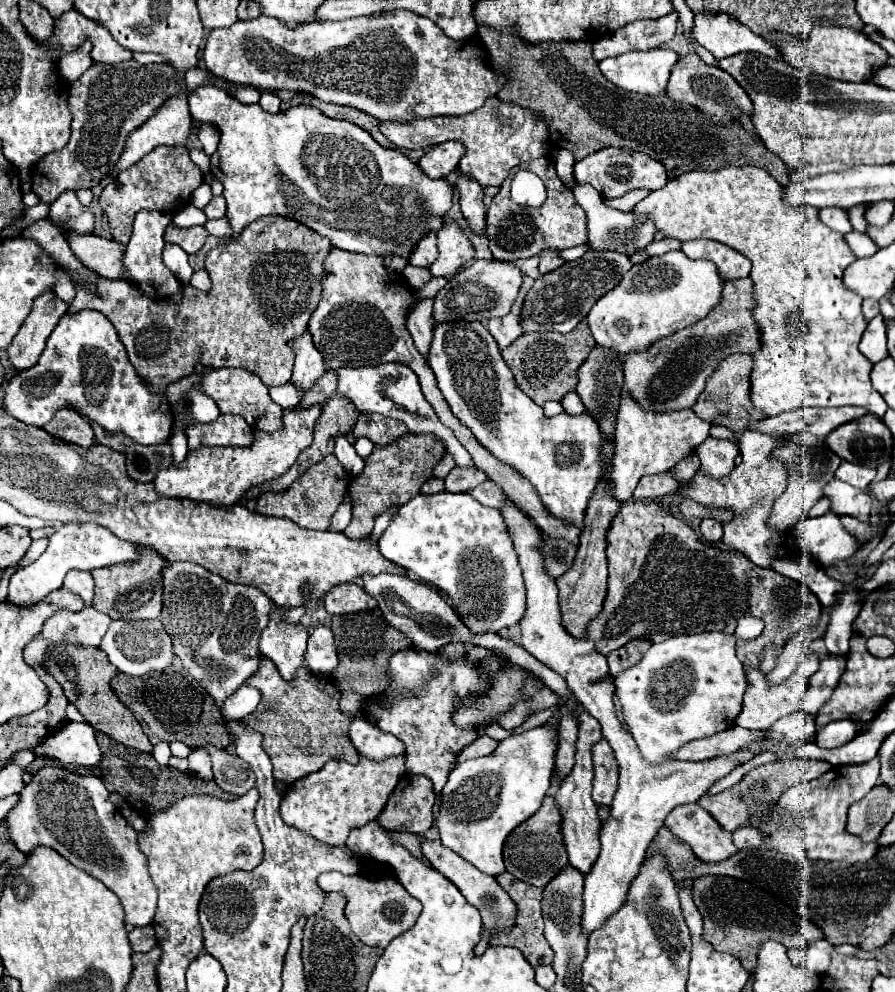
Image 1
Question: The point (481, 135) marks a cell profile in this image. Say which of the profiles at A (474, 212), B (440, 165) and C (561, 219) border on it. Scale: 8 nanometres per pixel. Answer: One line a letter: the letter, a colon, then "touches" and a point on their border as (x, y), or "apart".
A: touches (471, 179)
B: touches (451, 140)
C: touches (528, 161)

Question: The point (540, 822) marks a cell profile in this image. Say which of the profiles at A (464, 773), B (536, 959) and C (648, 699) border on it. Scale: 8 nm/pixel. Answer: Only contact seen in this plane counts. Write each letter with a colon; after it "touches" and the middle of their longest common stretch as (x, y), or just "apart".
A: touches (513, 829)
B: touches (523, 881)
C: apart

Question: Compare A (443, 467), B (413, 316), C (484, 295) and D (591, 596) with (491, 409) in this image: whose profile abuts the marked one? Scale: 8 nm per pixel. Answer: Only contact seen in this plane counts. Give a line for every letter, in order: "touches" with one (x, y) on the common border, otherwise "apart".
A: apart
B: touches (431, 340)
C: touches (456, 320)
D: touches (588, 503)

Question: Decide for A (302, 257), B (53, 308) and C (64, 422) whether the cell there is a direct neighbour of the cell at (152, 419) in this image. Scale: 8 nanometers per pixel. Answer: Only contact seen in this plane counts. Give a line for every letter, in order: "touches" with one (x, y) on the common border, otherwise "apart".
A: touches (121, 343)
B: touches (44, 347)
C: touches (69, 409)

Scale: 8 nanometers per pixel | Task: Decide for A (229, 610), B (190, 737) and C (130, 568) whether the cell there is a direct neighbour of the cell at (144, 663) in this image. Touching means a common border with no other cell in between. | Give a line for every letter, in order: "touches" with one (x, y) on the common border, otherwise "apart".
A: touches (169, 635)
B: touches (144, 675)
C: touches (135, 620)

